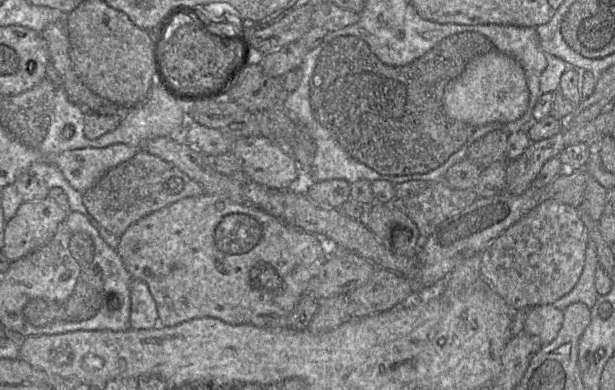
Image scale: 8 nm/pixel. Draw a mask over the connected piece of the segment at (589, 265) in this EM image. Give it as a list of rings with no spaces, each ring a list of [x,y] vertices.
[[[589,239],[582,274],[575,287],[568,294],[553,303],[555,308],[565,310],[573,303],[583,303],[589,309],[594,306],[599,296],[595,287],[595,271],[598,263],[596,245],[594,241]]]

